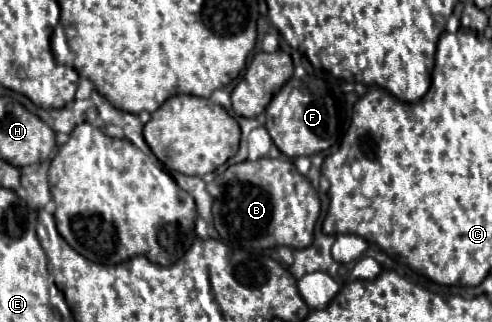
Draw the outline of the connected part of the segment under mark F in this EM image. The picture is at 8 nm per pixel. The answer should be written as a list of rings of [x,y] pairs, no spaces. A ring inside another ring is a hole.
[[[291,78],[267,106],[267,132],[275,146],[287,156],[313,156],[339,142],[339,124],[331,90],[321,78]]]

